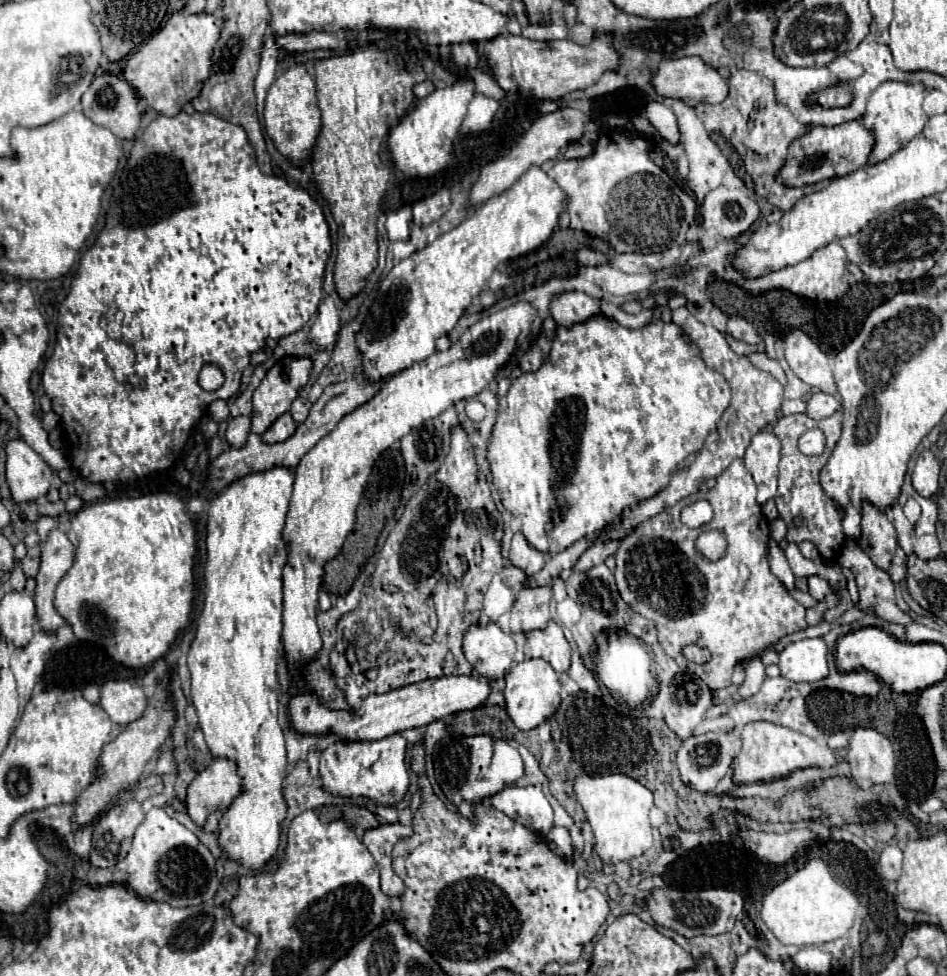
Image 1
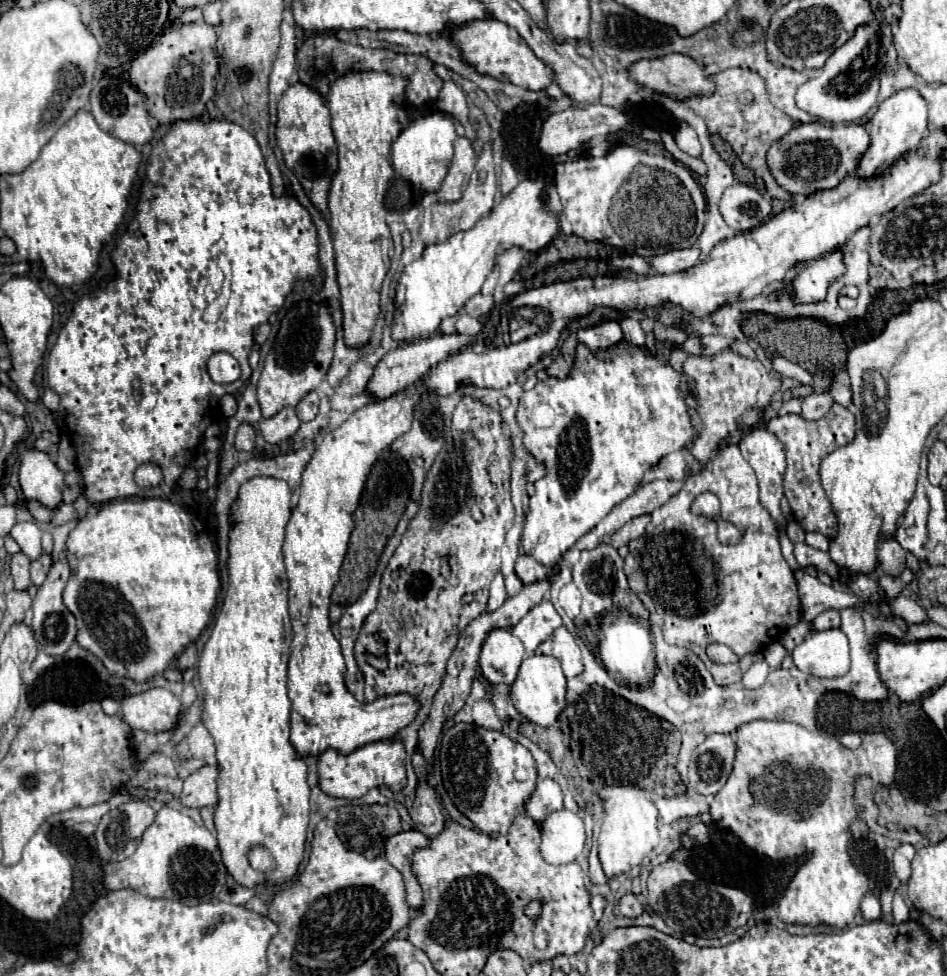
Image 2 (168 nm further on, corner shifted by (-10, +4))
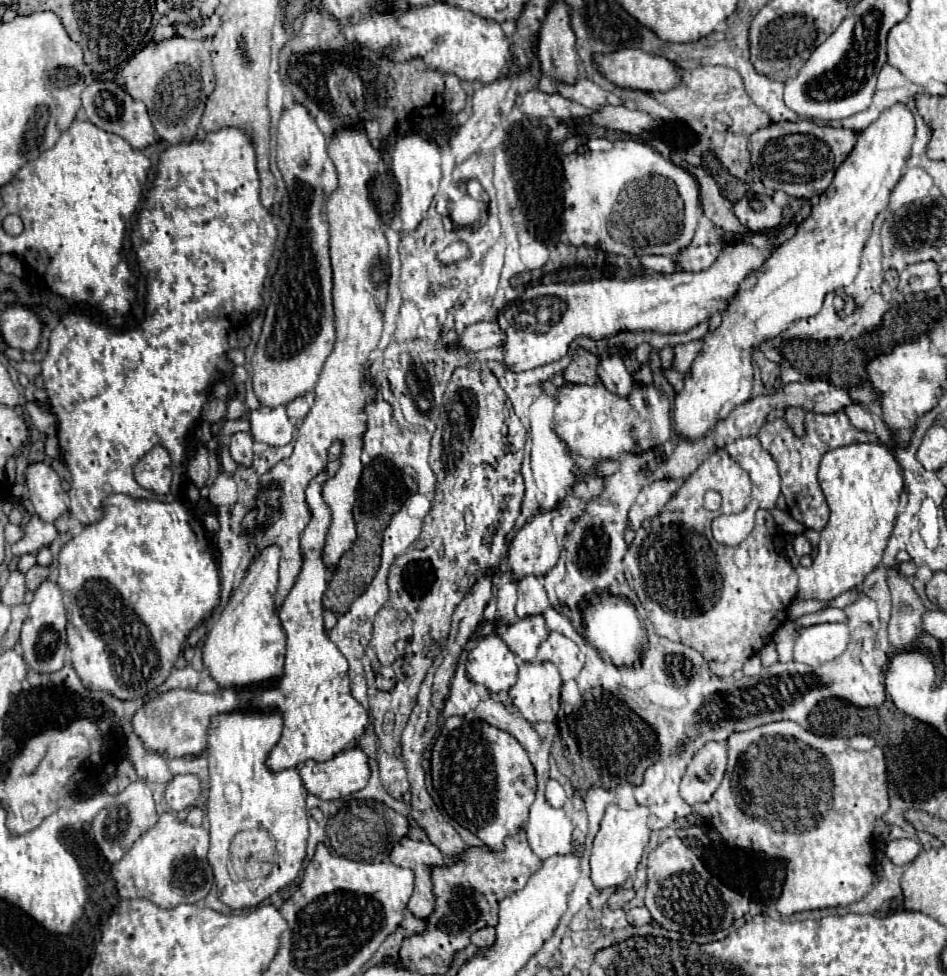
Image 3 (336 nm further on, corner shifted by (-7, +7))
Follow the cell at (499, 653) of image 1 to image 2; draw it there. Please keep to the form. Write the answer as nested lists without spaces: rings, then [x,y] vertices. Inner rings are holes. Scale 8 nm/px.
[[[494,629],[488,633],[482,653],[480,653],[480,671],[492,685],[512,685],[518,667],[524,657],[524,645],[508,629]]]

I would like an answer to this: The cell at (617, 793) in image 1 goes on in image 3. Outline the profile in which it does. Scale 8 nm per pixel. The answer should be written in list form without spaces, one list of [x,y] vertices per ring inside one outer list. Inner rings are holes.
[[[609,806],[605,810],[605,816],[593,840],[593,852],[591,852],[591,880],[597,890],[623,886],[635,874],[637,864],[641,862],[645,846],[649,842],[647,818],[649,818],[649,810],[645,806],[635,806],[631,810]]]

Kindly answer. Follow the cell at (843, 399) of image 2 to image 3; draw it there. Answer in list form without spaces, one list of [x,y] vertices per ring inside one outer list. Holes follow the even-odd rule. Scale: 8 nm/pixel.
[[[851,404],[845,408],[845,414],[849,416],[851,424],[857,428],[857,430],[865,430],[865,432],[873,432],[873,420],[871,420],[871,414],[859,406],[859,404]]]

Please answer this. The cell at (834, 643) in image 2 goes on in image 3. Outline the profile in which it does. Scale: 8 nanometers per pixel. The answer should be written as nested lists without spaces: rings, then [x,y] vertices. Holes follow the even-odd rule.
[[[813,624],[799,636],[795,644],[795,660],[809,666],[819,666],[841,656],[847,644],[847,624]]]

